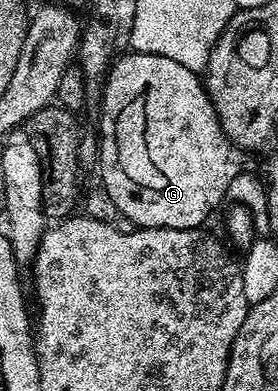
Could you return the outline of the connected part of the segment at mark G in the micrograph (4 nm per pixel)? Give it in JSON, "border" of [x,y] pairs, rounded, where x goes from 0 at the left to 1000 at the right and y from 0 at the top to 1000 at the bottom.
{"border":[[[504,130],[482,136],[442,136],[399,164],[378,220],[363,233],[363,266],[371,263],[371,297],[356,304],[356,402],[349,430],[371,445],[363,476],[385,486],[392,504],[421,522],[432,552],[460,560],[460,573],[489,583],[590,581],[594,586],[680,586],[698,591],[734,578],[730,568],[770,545],[788,529],[788,517],[817,509],[817,488],[831,481],[838,453],[853,453],[863,437],[878,435],[881,417],[867,399],[863,379],[831,363],[831,353],[795,330],[795,309],[766,279],[766,258],[745,246],[745,225],[734,205],[705,184],[665,176],[637,153],[576,141],[525,141]]]}

